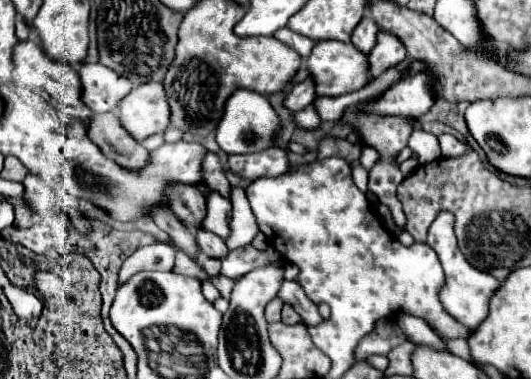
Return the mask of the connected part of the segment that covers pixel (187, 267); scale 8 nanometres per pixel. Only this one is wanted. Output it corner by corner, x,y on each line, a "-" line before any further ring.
180,250
176,252
173,271
181,275
196,277
201,281
209,279
208,274
195,261

